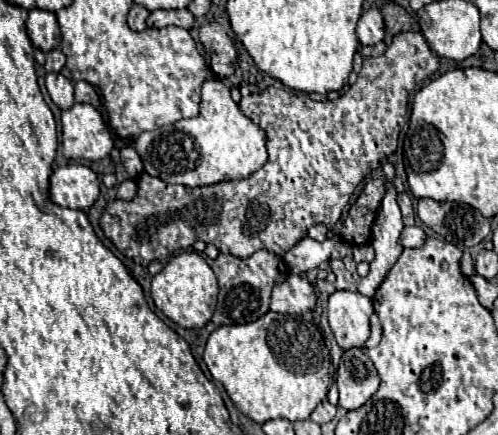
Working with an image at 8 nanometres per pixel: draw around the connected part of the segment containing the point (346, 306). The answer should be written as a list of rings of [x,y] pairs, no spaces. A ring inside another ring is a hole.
[[[335,292],[329,298],[327,316],[337,344],[343,350],[361,348],[369,338],[369,316],[373,314],[371,298],[359,292]]]

